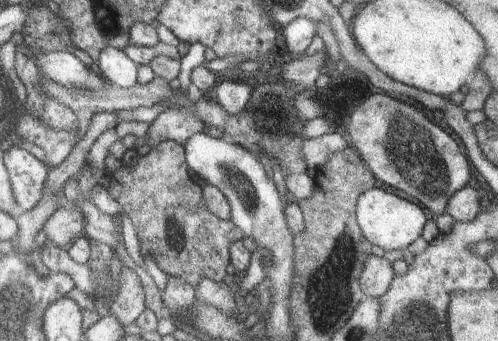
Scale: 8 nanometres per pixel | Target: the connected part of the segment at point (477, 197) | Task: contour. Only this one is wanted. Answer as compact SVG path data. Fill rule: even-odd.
M477 184L465 186L459 192L455 192L445 210L445 214L449 214L455 222L461 224L473 222L479 212L481 212L481 190Z

